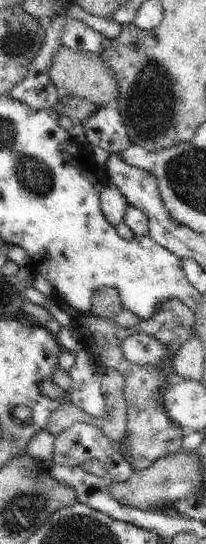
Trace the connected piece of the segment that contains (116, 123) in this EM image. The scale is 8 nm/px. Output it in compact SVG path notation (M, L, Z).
M98 105L83 122L88 145L98 146L108 153L121 154L132 143L117 108Z

